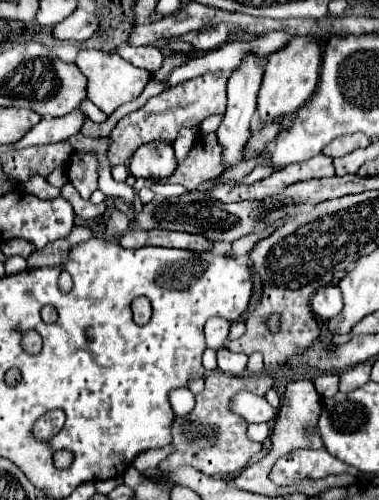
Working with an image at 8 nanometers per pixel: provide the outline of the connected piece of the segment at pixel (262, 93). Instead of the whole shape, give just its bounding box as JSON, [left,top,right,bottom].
[257,35,321,123]

